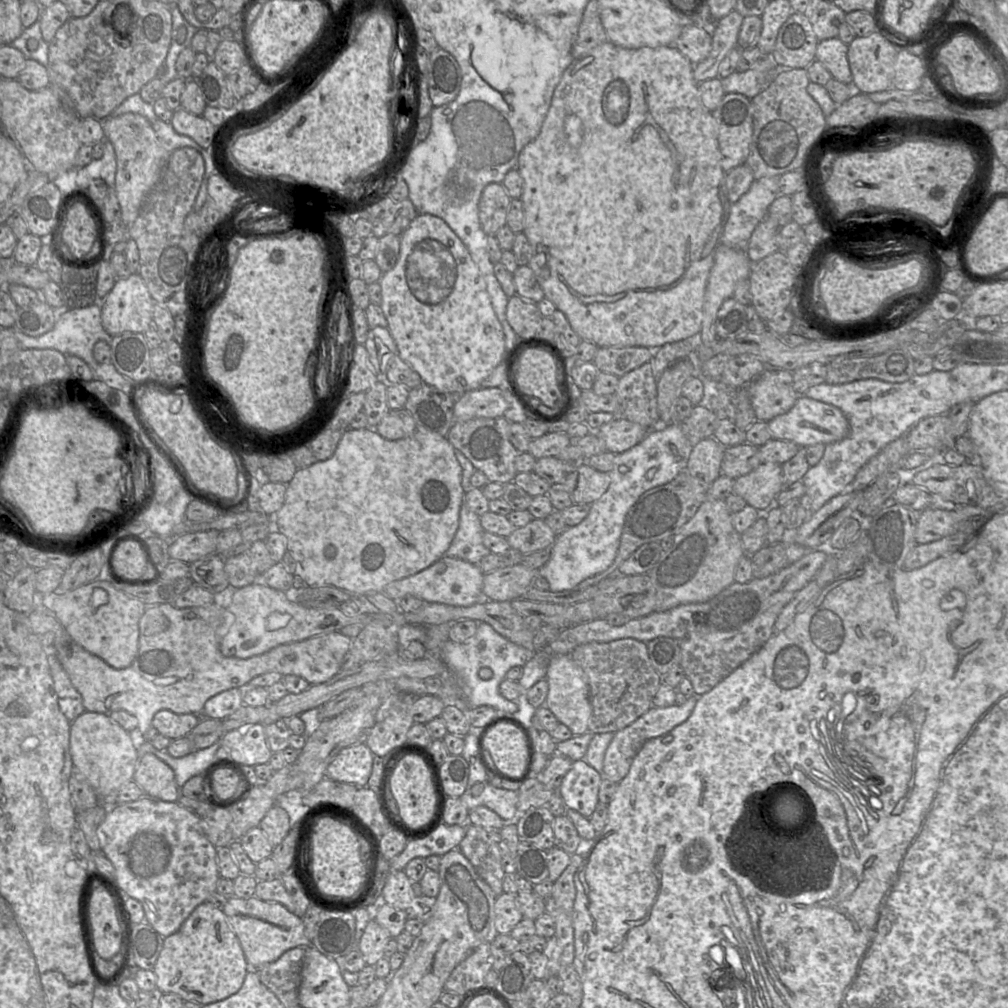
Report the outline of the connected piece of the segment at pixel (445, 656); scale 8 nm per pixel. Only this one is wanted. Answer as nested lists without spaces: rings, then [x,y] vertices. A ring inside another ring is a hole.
[[[479,622],[477,631],[473,637],[463,643],[455,643],[447,640],[442,648],[442,661],[447,666],[446,675],[442,678],[442,687],[438,697],[447,703],[464,703],[465,707],[476,708],[479,706],[490,706],[496,709],[500,714],[513,716],[518,711],[519,706],[514,701],[505,699],[499,692],[500,683],[506,679],[506,673],[509,669],[515,666],[523,667],[531,658],[533,653],[526,648],[519,646],[507,638],[497,633],[492,626],[485,622]],[[482,668],[489,668],[492,670],[492,677],[489,679],[481,679],[479,671]]]

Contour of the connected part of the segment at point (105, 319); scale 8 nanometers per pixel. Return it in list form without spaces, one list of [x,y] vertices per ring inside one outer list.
[[[139,273],[119,277],[107,297],[101,302],[101,321],[112,336],[123,332],[143,333],[153,325],[154,300]]]

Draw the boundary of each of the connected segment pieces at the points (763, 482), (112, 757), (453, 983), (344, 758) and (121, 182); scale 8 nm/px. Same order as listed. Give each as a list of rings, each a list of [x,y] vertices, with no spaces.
[[[772,462],[760,463],[750,473],[734,480],[733,493],[742,497],[749,506],[764,510],[775,506],[775,499],[784,487],[782,465]]]
[[[84,711],[70,726],[70,753],[74,771],[81,775],[94,789],[99,803],[111,807],[116,803],[116,796],[120,788],[133,780],[134,772],[139,762],[138,742],[141,735],[136,736],[126,731],[122,726],[113,721],[106,713]]]
[[[490,943],[477,946],[449,975],[444,984],[444,992],[465,995],[484,984],[491,967]]]
[[[366,744],[346,747],[328,765],[325,778],[357,788],[367,787],[373,769],[374,756]]]
[[[125,113],[101,121],[105,137],[112,143],[116,155],[115,192],[122,224],[128,228],[138,217],[146,196],[160,180],[171,153],[163,147],[150,122],[140,114]]]

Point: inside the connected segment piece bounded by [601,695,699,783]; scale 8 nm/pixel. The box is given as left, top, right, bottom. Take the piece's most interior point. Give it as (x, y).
(657, 721)

